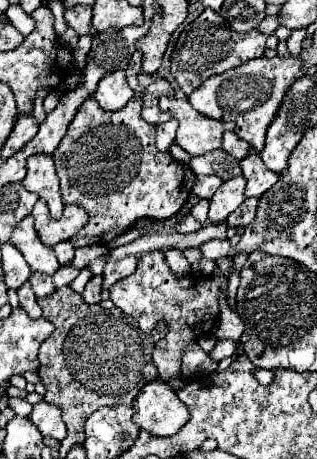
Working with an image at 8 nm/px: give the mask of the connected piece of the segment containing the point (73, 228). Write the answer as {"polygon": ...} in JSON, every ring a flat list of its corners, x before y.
{"polygon":[[39,200,33,208,33,218,35,218,35,230,45,246,55,246,57,242,69,240,75,236,87,222,87,212,79,206,65,206,63,216,59,220,53,220,49,216,47,204]]}

